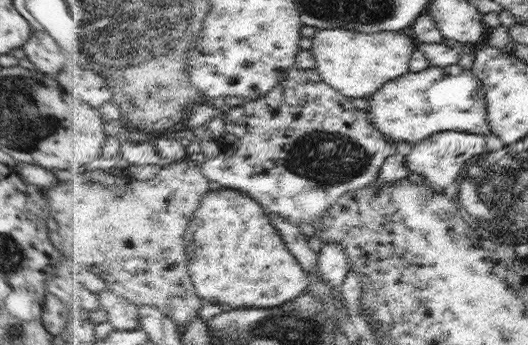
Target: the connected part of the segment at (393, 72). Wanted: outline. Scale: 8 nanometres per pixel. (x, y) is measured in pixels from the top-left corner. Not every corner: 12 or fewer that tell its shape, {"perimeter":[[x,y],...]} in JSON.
{"perimeter":[[318,29],[299,68],[318,68],[350,98],[410,73],[404,30]]}

